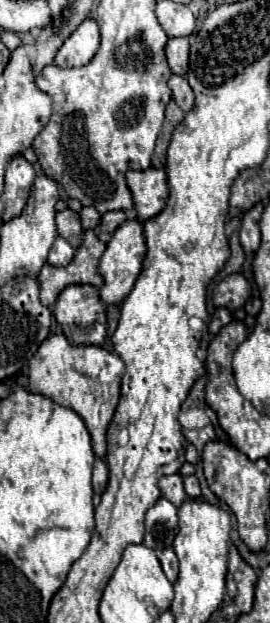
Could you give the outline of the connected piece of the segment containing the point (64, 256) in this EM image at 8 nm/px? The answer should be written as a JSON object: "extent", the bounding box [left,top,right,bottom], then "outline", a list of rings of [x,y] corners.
{"extent":[48,236,74,266],"outline":[[[58,236],[54,246],[50,248],[50,254],[48,254],[48,264],[52,266],[68,266],[74,258],[74,248],[62,238]]]}

